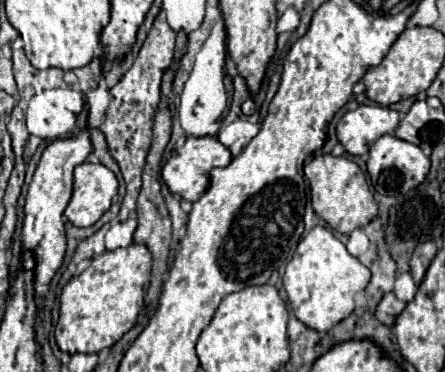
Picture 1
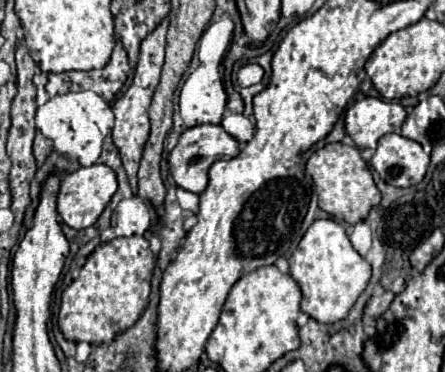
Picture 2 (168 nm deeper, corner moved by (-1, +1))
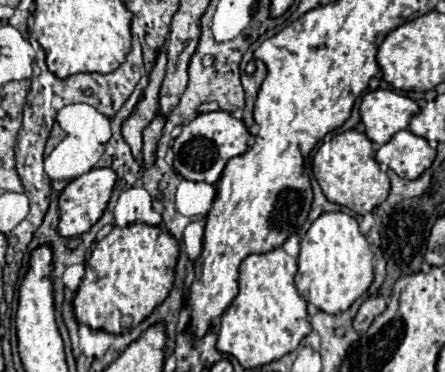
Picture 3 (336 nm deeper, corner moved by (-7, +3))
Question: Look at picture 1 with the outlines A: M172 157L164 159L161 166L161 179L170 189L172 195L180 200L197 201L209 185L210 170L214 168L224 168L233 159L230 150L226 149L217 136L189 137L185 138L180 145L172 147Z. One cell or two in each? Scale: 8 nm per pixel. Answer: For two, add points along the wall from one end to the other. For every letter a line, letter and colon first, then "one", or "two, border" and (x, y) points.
A: one

